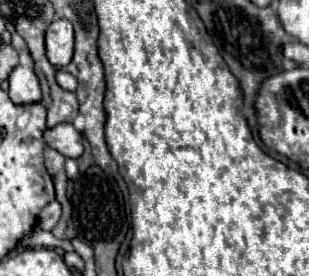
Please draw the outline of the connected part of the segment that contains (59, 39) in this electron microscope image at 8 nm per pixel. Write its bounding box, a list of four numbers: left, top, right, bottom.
[45,20,73,66]

